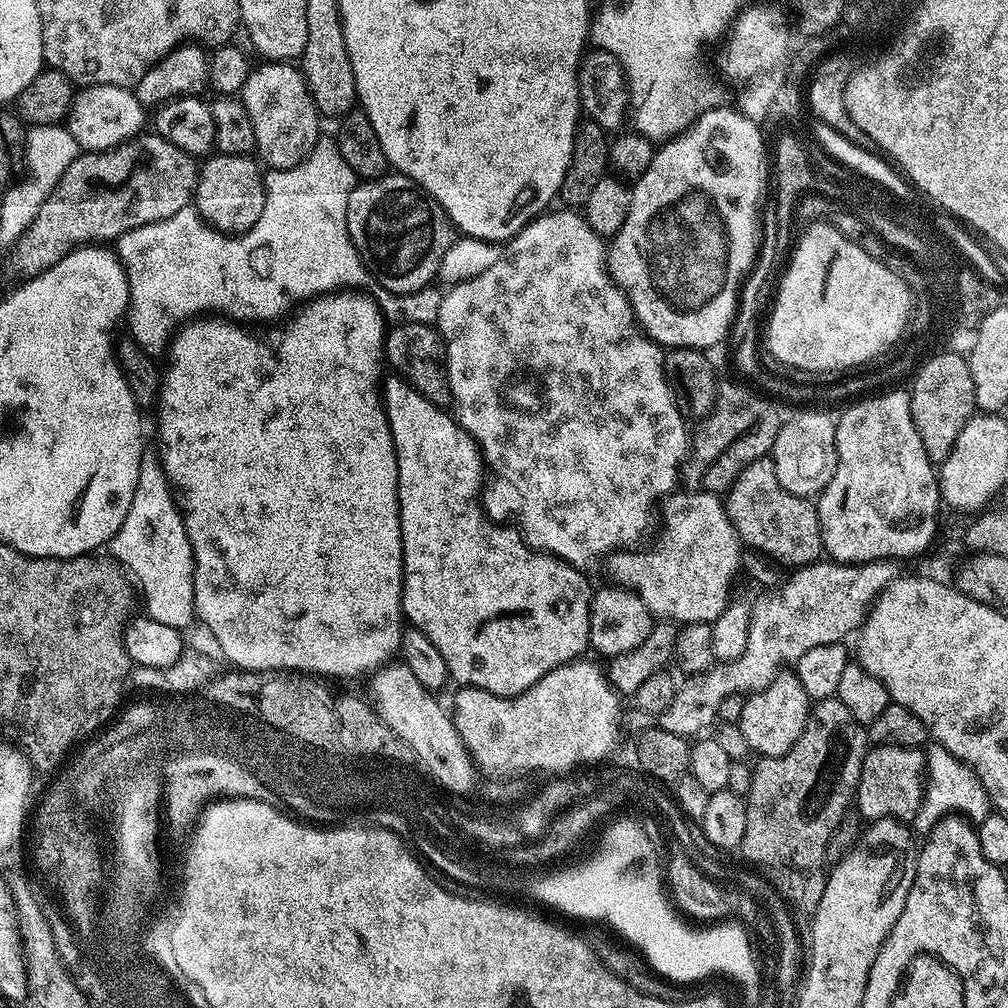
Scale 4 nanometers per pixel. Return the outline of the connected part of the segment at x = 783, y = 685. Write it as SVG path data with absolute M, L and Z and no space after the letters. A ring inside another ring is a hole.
M785 670L780 673L778 678L774 678L774 682L770 682L770 686L766 686L766 690L753 692L745 699L742 706L742 718L738 721L738 725L743 737L749 742L751 751L757 757L781 756L786 754L786 750L790 750L790 746L794 746L794 742L798 742L798 738L808 721L809 711L808 695L806 690L802 690L802 684L798 682L795 671Z

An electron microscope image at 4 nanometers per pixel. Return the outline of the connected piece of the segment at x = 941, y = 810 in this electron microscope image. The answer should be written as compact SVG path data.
M929 743L926 748L924 797L918 814L910 822L911 827L917 833L927 834L940 820L955 815L979 826L986 819L989 811L988 795L982 782L978 782L974 770L970 770L970 766L966 766L961 760L954 758L954 754L950 754L950 750L946 750L941 744Z

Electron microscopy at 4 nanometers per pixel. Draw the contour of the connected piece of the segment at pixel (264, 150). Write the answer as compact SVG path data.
M269 61L261 65L247 76L240 91L240 99L248 105L251 125L254 126L255 149L261 156L259 159L266 166L268 164L271 171L293 169L305 160L321 139L322 120L303 73L293 63Z

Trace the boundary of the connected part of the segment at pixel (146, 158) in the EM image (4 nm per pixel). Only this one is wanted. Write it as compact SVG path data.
M154 132L149 133L149 136L141 135L106 152L81 151L62 174L53 192L42 202L33 224L25 230L13 249L10 264L20 268L21 277L39 276L41 272L66 258L66 254L70 254L77 246L100 246L105 242L119 240L122 234L138 226L171 221L172 216L177 217L193 201L198 176L197 159Z

